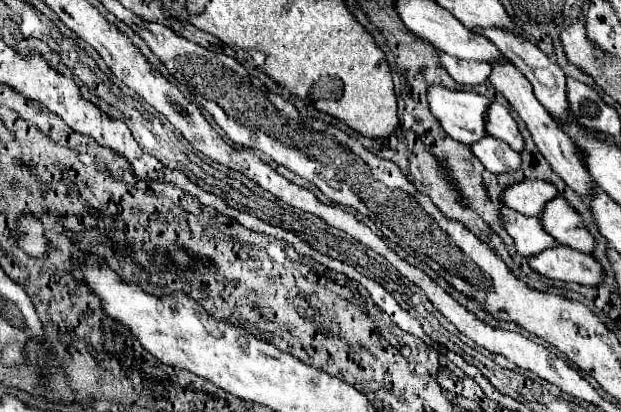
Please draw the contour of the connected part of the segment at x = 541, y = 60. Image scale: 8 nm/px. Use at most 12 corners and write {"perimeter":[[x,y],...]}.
{"perimeter":[[477,30],[523,72],[555,118],[575,122],[565,74],[529,38]]}

